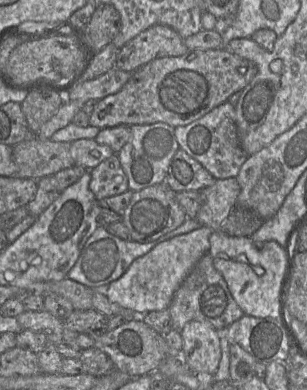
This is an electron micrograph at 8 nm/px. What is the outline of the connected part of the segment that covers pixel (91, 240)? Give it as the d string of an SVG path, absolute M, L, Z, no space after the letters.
M187 218L178 228L164 234L160 238L148 243L140 243L133 240L123 240L110 234L106 227L98 226L87 239L75 265L68 272L67 278L94 290L104 290L111 282L120 278L136 258L145 255L163 241L200 227L202 225L195 218Z

